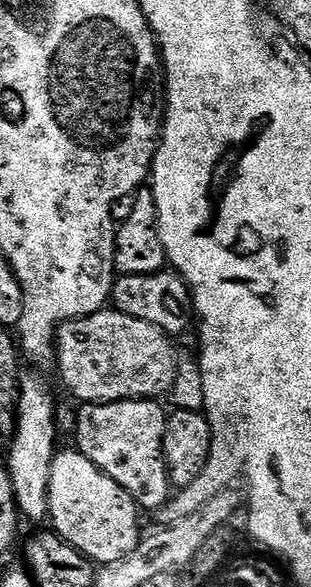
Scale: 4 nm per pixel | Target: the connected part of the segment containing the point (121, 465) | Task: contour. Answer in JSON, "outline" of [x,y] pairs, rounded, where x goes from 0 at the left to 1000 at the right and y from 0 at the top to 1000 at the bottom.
{"outline":[[[502,680],[444,683],[370,683],[367,687],[260,688],[244,710],[241,763],[302,796],[315,796],[392,836],[434,850],[453,869],[508,871],[540,859],[559,840],[553,818],[540,813],[540,790],[527,780],[527,743],[540,704]]]}

